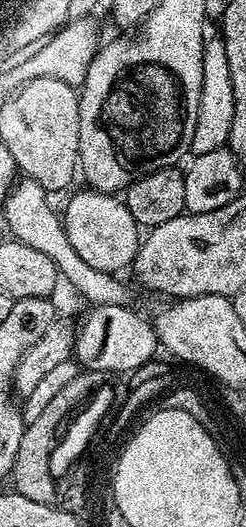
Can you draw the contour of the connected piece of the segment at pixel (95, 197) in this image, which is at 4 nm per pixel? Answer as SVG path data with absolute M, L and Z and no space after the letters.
M82 189L67 203L67 208L61 211L64 232L67 234L69 244L85 261L86 265L92 266L93 269L123 273L127 267L130 268L135 261L135 254L139 251L141 242L141 228L136 223L133 213L129 213L126 202L122 198L116 197L111 193L100 193L90 189Z

